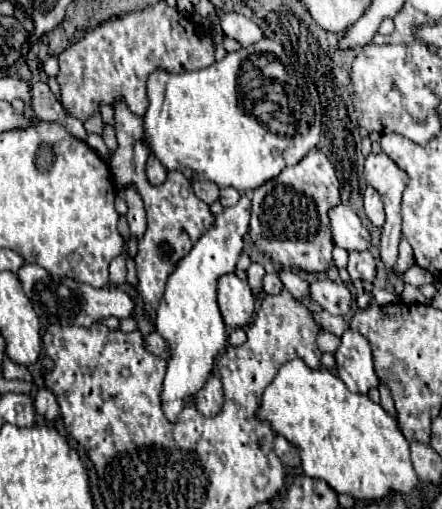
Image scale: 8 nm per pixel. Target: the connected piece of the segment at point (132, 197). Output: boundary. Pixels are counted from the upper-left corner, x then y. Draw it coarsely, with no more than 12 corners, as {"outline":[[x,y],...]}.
{"outline":[[126,188],[126,218],[140,240],[146,232],[144,204],[134,188]]}

